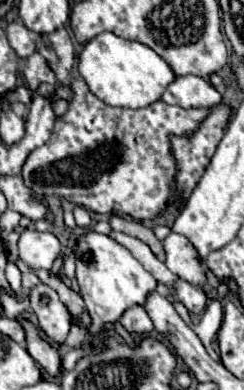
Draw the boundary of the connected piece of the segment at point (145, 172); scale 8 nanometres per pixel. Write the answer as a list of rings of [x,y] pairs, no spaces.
[[[76,77],[70,81],[72,99],[68,101],[68,111],[56,119],[52,137],[38,149],[34,149],[24,163],[22,177],[24,183],[42,199],[46,195],[60,195],[74,205],[84,205],[88,211],[104,215],[128,215],[136,221],[156,219],[164,213],[164,205],[176,195],[174,179],[178,175],[178,165],[172,155],[170,137],[188,137],[196,133],[204,119],[210,115],[210,109],[182,109],[156,101],[144,109],[122,109],[102,103],[88,85]]]

